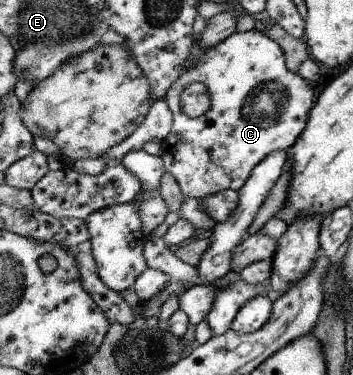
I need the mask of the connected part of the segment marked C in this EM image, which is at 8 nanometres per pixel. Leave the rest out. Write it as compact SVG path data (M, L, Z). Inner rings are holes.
M261 28L235 32L214 46L209 46L198 62L177 78L164 97L173 112L174 122L165 140L160 158L166 171L177 181L182 194L200 200L217 195L220 191L238 192L249 179L252 169L273 152L286 151L292 147L305 129L311 108L316 101L315 91L299 73L289 71L281 46ZM203 82L210 93L211 107L198 118L182 112L181 90L190 83Z

